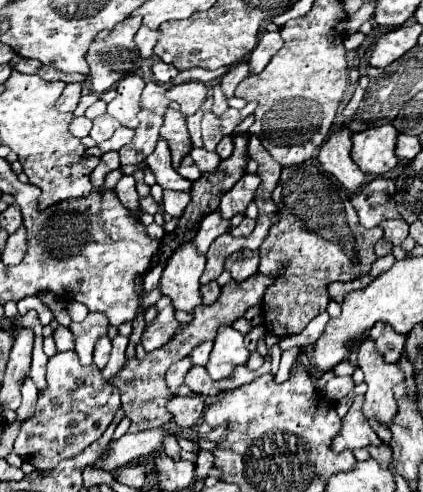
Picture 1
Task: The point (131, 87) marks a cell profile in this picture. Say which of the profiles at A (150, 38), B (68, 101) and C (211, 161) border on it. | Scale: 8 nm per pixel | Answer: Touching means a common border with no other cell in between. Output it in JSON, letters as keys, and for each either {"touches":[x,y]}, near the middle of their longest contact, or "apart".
{"A":"apart","B":"apart","C":"apart"}

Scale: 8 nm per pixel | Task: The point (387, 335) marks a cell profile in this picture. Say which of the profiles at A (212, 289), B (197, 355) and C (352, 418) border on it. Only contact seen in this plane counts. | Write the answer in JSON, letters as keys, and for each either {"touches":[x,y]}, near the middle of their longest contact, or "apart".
{"A":"apart","B":"apart","C":"apart"}

